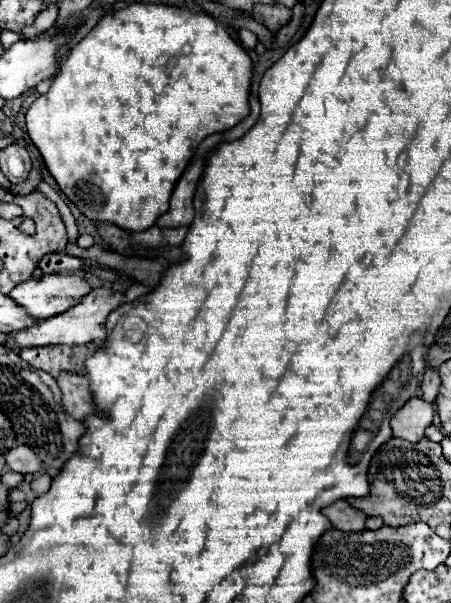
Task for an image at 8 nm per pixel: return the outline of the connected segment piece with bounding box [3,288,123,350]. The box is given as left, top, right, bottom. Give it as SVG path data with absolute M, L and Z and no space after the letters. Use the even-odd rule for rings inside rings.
M95 288L87 296L83 296L73 308L61 312L51 318L37 320L33 326L21 332L9 332L7 340L3 342L5 348L29 348L29 346L49 346L49 344L87 344L87 342L101 342L105 340L105 318L111 310L115 310L123 302L121 292Z

